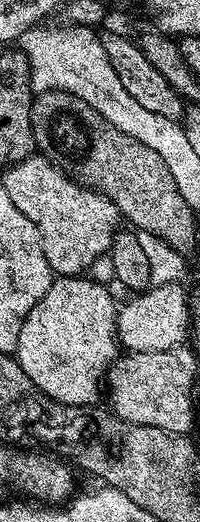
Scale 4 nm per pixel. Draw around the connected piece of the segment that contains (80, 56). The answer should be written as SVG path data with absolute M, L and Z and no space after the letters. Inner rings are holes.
M64 24L65 27L38 25L25 30L17 39L18 48L30 65L34 92L64 92L80 98L101 116L119 109L119 101L128 92L121 87L117 73L109 63L102 38L90 26Z

